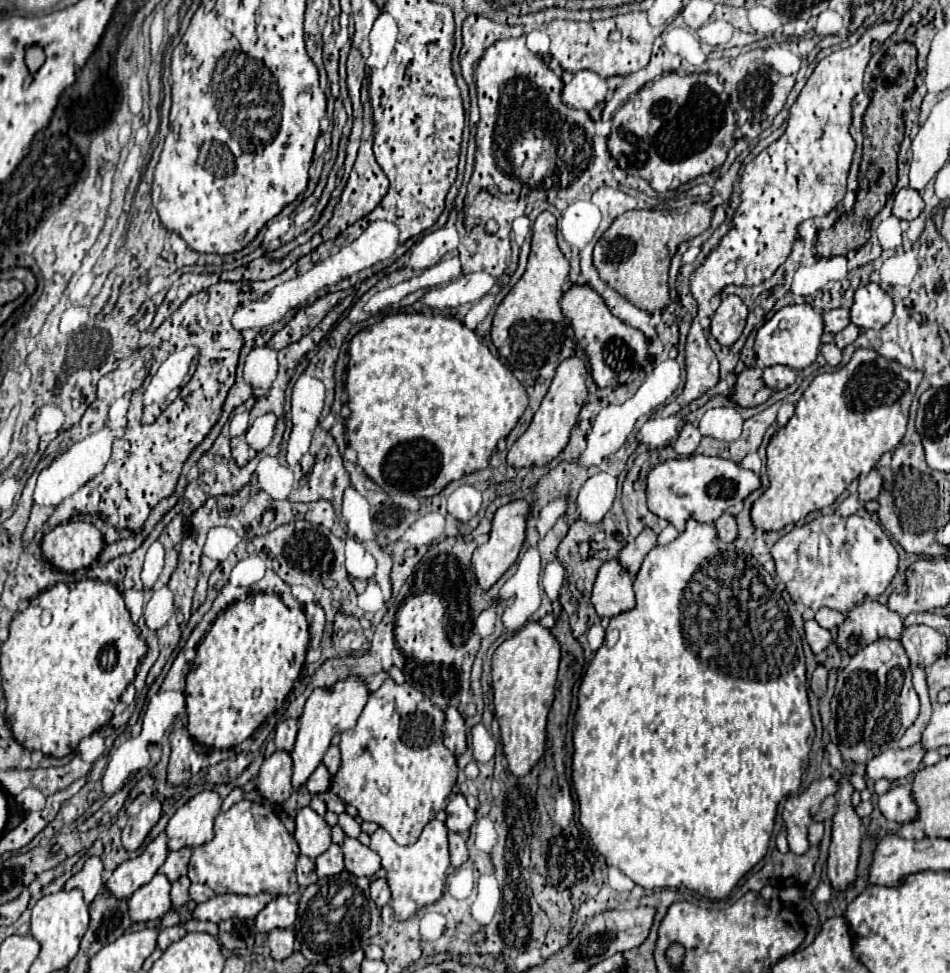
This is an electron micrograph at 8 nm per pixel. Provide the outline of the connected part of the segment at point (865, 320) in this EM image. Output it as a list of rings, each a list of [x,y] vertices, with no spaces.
[[[873,282],[855,290],[851,306],[851,322],[859,330],[881,330],[893,316],[891,298]]]

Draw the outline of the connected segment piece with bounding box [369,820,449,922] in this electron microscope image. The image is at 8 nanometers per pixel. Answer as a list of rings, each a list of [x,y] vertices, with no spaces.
[[[431,820],[425,830],[421,832],[419,840],[411,846],[399,846],[391,834],[379,828],[371,834],[371,850],[381,856],[381,866],[385,870],[385,878],[391,890],[391,908],[397,920],[411,918],[423,906],[435,904],[445,890],[445,872],[449,868],[449,842],[447,842],[447,828],[439,820]]]

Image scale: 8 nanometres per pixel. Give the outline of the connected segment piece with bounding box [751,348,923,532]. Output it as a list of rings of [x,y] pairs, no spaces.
[[[857,348],[847,366],[815,376],[787,426],[767,446],[769,490],[751,508],[753,524],[767,532],[783,530],[809,512],[831,506],[855,478],[869,474],[881,454],[895,450],[903,440],[909,406],[921,380],[921,370],[905,368],[865,348]]]

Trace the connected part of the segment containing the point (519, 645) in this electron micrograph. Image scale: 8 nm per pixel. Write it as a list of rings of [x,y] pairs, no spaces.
[[[527,622],[493,654],[491,678],[495,688],[495,718],[501,726],[501,742],[509,770],[515,776],[525,776],[545,752],[545,724],[555,700],[559,660],[559,642],[539,622]]]

